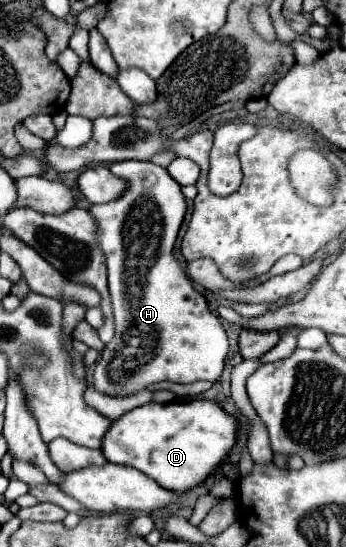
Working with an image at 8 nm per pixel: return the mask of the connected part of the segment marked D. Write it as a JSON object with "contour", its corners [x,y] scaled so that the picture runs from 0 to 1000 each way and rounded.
{"contour":[[[546,729],[500,737],[419,737],[321,773],[298,799],[292,824],[315,846],[350,843],[448,876],[471,894],[540,898],[581,883],[679,810],[685,773],[627,737]]]}

